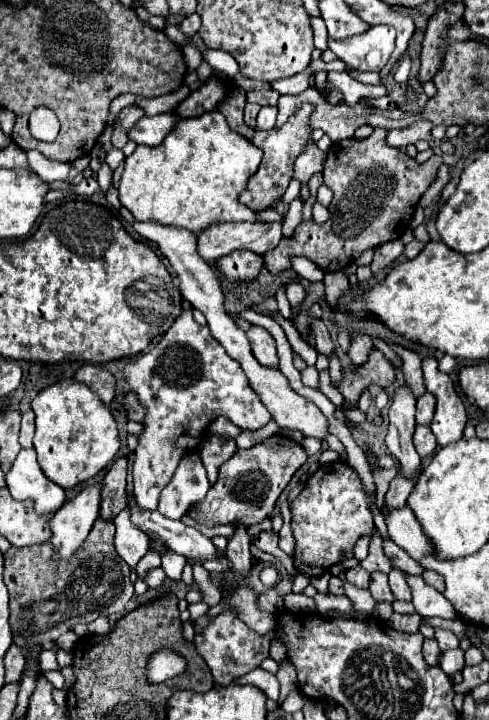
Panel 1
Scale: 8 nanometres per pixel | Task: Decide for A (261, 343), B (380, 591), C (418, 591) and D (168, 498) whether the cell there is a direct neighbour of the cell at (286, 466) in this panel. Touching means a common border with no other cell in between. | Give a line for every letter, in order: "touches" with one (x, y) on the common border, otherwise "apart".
A: apart
B: apart
C: apart
D: touches (200, 500)

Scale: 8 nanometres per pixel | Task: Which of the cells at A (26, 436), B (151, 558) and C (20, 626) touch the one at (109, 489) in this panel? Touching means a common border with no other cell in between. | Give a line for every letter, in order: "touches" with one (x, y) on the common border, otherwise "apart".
A: apart
B: apart
C: touches (105, 519)

